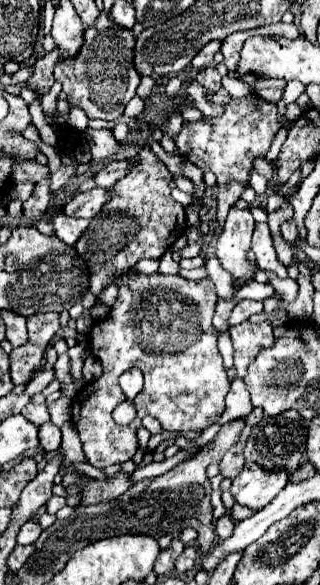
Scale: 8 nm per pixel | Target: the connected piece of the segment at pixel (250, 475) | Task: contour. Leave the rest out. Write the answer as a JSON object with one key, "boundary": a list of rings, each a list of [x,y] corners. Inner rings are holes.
{"boundary":[[[246,464],[244,470],[232,480],[232,496],[240,506],[260,510],[264,508],[284,486],[286,472],[266,472],[258,464]]]}

